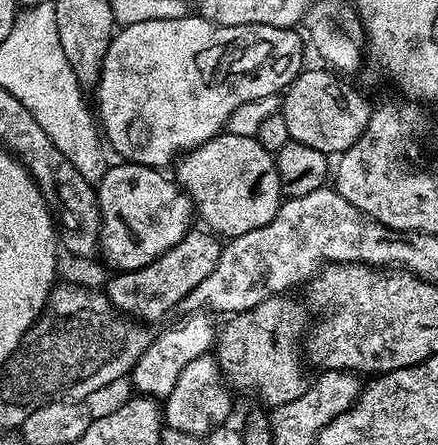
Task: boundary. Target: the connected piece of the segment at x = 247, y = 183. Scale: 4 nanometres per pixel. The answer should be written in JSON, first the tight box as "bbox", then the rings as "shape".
{"bbox":[177,130,285,238],"shape":[[[230,130],[224,131],[209,142],[198,144],[197,147],[190,149],[178,164],[177,183],[195,205],[198,219],[200,221],[203,219],[213,231],[220,232],[223,238],[249,234],[249,230],[257,230],[257,226],[265,226],[265,222],[273,222],[275,209],[285,199],[274,155],[269,150],[265,150],[254,136],[238,136]]]}

